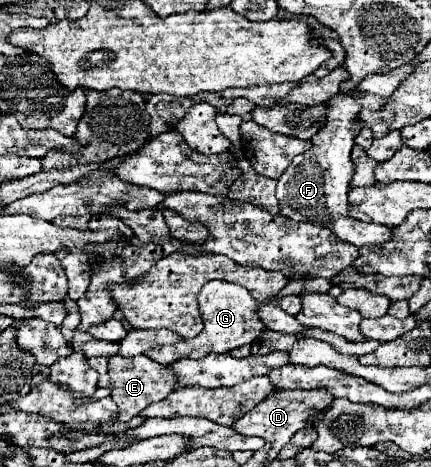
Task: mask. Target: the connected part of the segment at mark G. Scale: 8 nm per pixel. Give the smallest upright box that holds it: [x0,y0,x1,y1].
[147,281,265,365]

